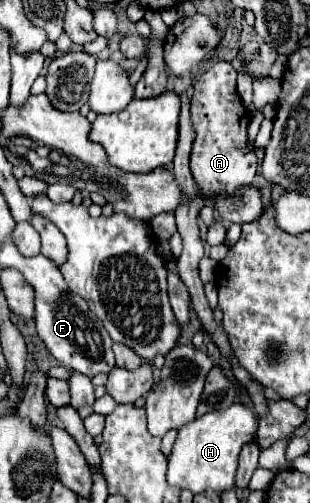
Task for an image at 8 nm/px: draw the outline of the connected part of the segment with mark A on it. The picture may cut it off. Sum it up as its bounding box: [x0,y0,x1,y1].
[191,60,257,190]

